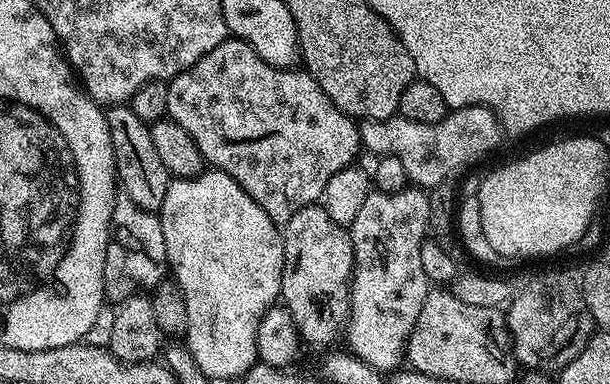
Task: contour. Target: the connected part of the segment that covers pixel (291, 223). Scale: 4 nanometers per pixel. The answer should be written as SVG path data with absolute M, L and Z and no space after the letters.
M302 207L284 224L284 269L281 302L294 318L303 340L330 343L339 338L350 317L351 279L354 269L354 246L349 230L328 215L325 207Z

